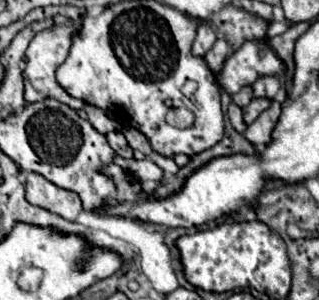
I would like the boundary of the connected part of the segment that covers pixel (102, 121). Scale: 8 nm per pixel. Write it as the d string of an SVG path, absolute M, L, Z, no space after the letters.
M85 105L83 111L85 111L87 119L93 123L93 127L95 127L97 131L101 131L101 133L109 133L109 131L113 131L115 121L113 121L113 117L109 117L103 109L97 109L95 105Z

